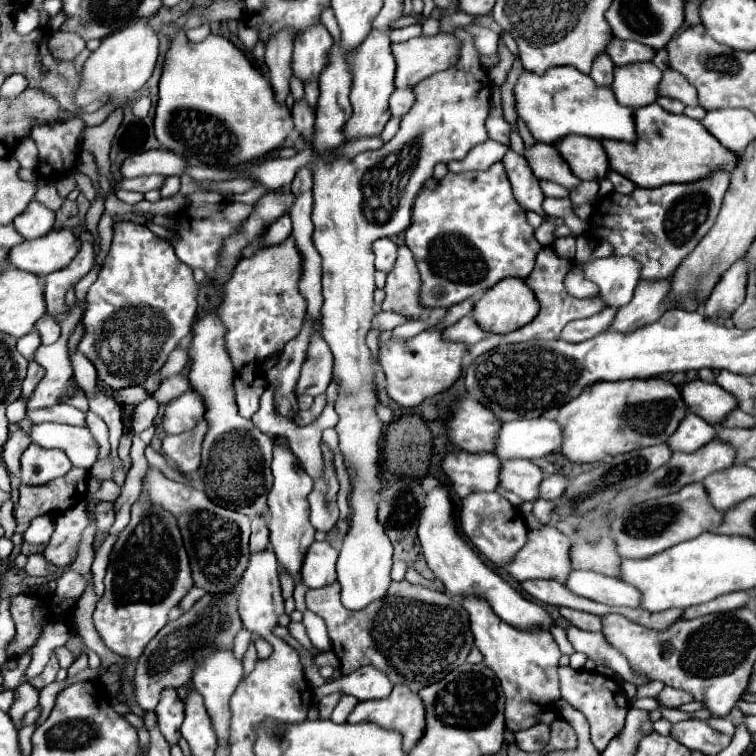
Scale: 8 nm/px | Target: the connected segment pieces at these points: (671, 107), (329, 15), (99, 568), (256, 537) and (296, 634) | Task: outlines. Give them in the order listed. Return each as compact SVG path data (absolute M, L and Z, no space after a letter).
M658 98L656 100L660 106L664 106L668 112L674 112L674 114L682 114L684 112L684 104L680 100L674 100L674 98Z
M324 8L322 14L320 14L320 22L326 26L326 29L330 32L334 41L338 42L340 39L340 29L333 10L330 10L330 8Z
M107 536L104 540L100 550L95 552L94 560L91 570L93 572L94 590L98 596L104 594L104 577L109 564L109 555L113 548L114 542L116 542L116 536Z
M252 518L250 552L264 552L266 548L268 548L268 528L266 528L266 520Z
M290 622L290 634L311 654L320 654L322 651L314 647L308 638L307 631L302 622Z

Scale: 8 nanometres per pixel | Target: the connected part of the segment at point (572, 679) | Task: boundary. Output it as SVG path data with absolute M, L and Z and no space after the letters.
M570 666L558 668L560 674L560 692L562 698L576 710L580 710L588 724L590 724L590 736L592 744L598 752L604 752L608 742L623 729L627 709L624 708L624 690L618 682L612 678L606 678L596 672L586 672L586 670L572 670Z

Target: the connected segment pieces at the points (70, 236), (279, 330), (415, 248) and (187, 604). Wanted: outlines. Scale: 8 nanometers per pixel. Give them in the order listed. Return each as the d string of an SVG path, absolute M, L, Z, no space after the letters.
M52 230L44 238L24 240L8 252L6 264L34 276L62 270L80 250L80 240L72 230Z
M288 236L274 248L258 250L250 258L242 258L232 278L224 286L222 306L218 316L226 326L226 348L236 368L234 388L240 414L252 418L258 410L258 400L266 390L266 374L262 370L264 360L280 352L288 340L292 340L306 316L306 302L298 290L302 278L302 254L294 236Z
M502 162L492 164L488 170L462 174L448 172L436 188L422 188L412 208L412 224L404 230L404 236L422 278L420 300L428 308L448 308L470 296L486 292L496 282L508 276L524 280L532 272L536 254L540 250L540 244L534 238L534 230L526 222L524 210L512 196Z
M194 586L194 588L190 588L190 592L188 592L188 594L184 596L184 600L180 602L182 610L186 610L186 608L192 608L192 604L194 604L196 600L200 600L204 594L206 594L206 592L204 592L204 588L200 588L200 586Z

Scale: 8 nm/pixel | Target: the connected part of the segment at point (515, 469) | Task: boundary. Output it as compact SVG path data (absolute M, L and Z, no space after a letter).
M506 460L500 466L500 484L496 488L498 494L506 496L506 500L514 506L522 502L534 502L538 484L542 480L540 468L536 468L528 460Z

